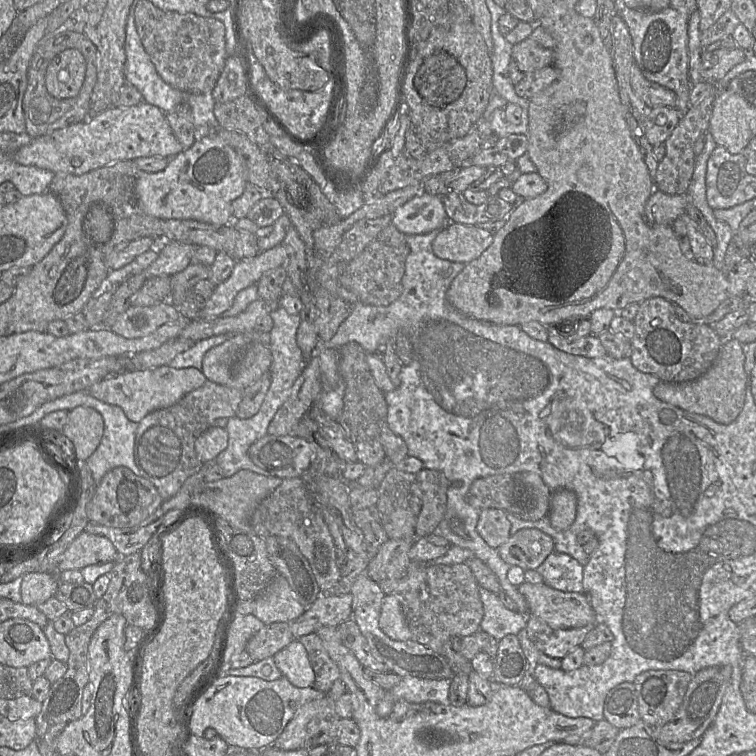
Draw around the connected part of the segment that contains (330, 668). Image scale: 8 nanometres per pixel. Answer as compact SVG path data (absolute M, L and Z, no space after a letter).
M316 633L302 636L298 640L306 649L315 674L315 681L312 688L327 693L332 688L333 683L340 678L340 671L337 664L330 658Z

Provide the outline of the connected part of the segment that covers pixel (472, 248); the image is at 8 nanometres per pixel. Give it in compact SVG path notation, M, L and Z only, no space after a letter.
M448 222L433 240L432 249L438 258L467 264L477 259L492 243L493 235L478 229L476 225Z

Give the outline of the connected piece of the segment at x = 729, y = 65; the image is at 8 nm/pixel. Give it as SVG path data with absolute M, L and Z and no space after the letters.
M737 47L734 49L718 49L704 51L700 71L701 81L718 82L736 65L742 63L747 51Z

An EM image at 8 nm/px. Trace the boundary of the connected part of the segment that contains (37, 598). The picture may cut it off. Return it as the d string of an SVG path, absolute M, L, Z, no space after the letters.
M32 572L21 576L21 603L36 606L55 596L59 586L56 576L46 572Z

